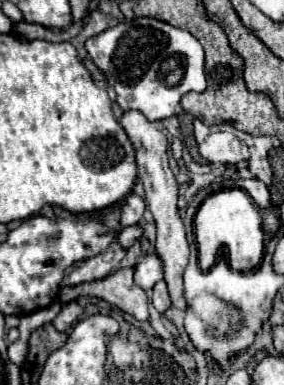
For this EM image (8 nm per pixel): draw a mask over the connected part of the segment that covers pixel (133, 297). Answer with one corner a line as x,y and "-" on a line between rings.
133,267
117,269
103,279
79,283
75,287
63,287
59,291
59,301
69,303
75,301
77,297
99,297
111,305
117,305
125,313
133,315
137,321
147,321
149,299
145,291
133,281
133,273
135,273

